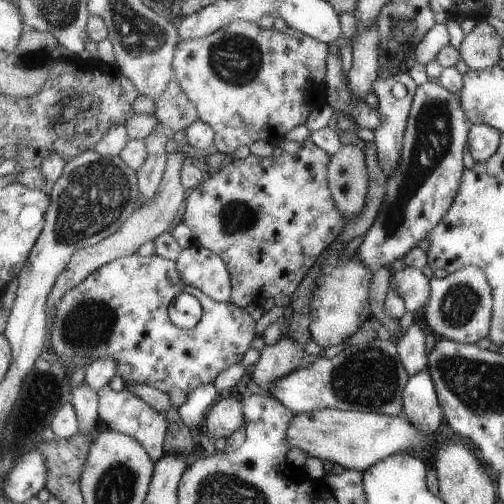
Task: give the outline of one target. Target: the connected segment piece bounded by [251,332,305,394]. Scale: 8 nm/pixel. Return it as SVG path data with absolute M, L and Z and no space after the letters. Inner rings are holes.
M282 335L272 344L264 345L251 368L251 378L263 394L269 394L268 384L297 367L305 356L302 346L287 335Z

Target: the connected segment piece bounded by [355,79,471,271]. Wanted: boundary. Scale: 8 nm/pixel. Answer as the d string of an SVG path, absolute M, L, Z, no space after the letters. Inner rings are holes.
M429 79L416 86L404 124L397 168L393 168L386 175L385 196L381 200L377 216L355 250L361 262L371 271L388 266L395 259L410 252L421 238L425 239L429 236L430 230L438 224L443 214L450 208L464 172L461 156L463 156L463 146L468 140L470 126L469 119L459 106L457 94L451 94L446 87L439 86L436 80Z

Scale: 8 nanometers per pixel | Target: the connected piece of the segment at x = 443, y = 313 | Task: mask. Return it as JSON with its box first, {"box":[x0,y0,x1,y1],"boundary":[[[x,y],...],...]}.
{"box":[422,265,493,344],"boundary":[[[463,265],[444,278],[429,280],[430,296],[422,318],[428,330],[439,338],[450,339],[463,344],[473,344],[487,336],[490,316],[493,312],[493,295],[483,269],[475,265]]]}

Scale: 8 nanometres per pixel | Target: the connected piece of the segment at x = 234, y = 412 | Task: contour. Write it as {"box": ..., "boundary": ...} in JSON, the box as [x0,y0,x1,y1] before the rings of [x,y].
{"box":[205,397,243,439],"boundary":[[[226,397],[211,405],[205,417],[205,429],[215,439],[226,439],[243,422],[241,403],[233,397]]]}

